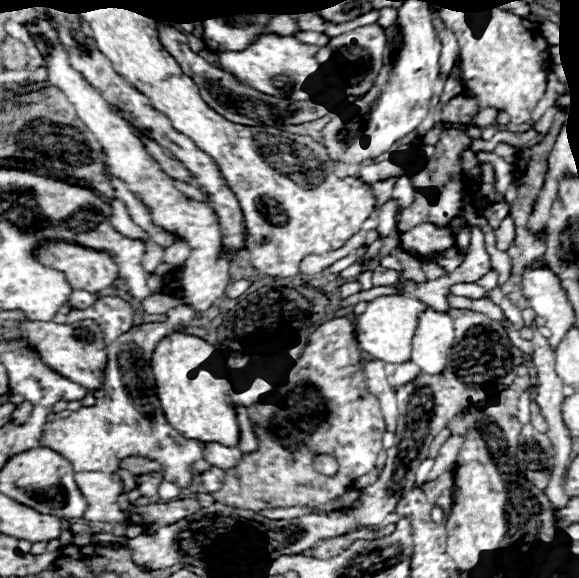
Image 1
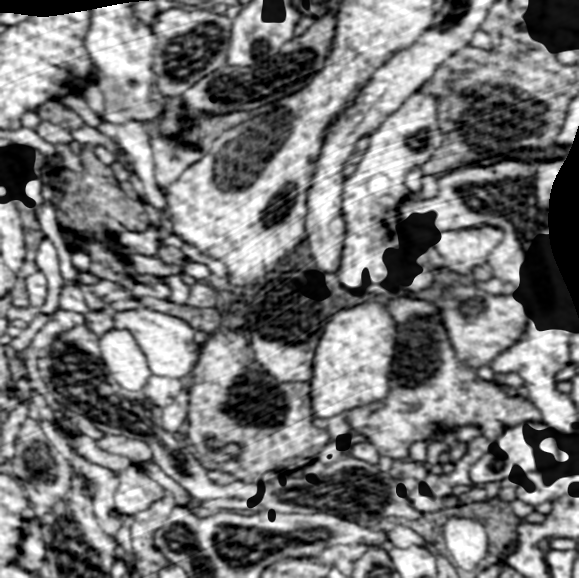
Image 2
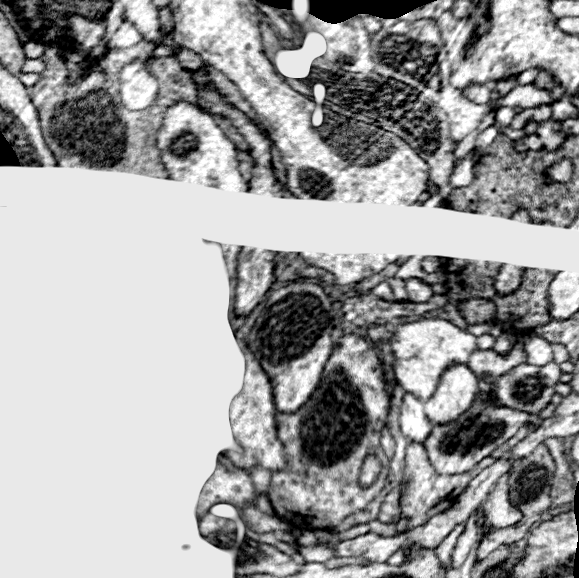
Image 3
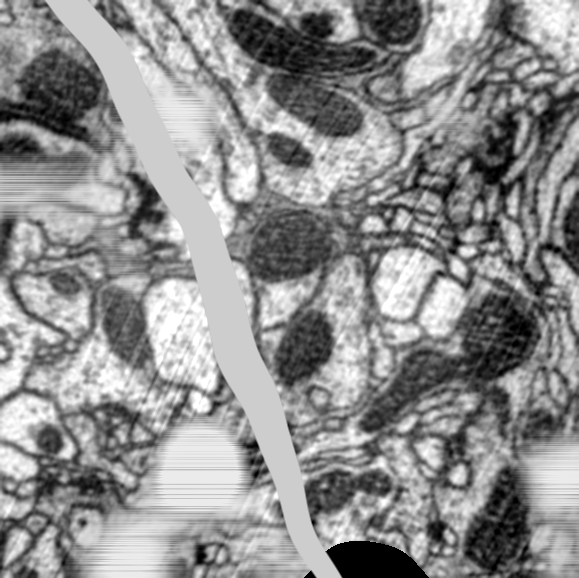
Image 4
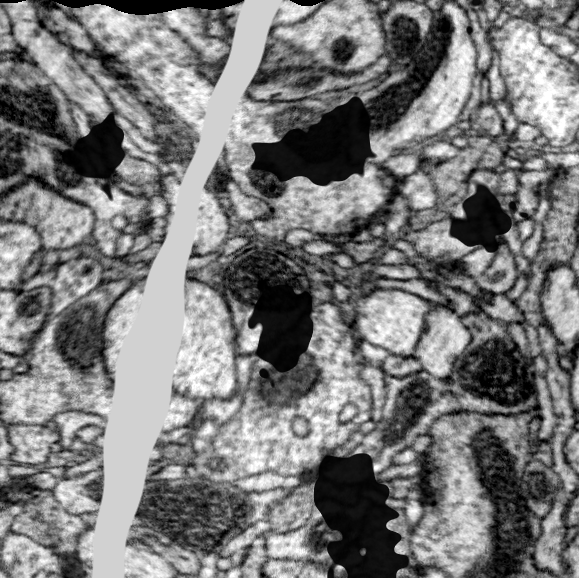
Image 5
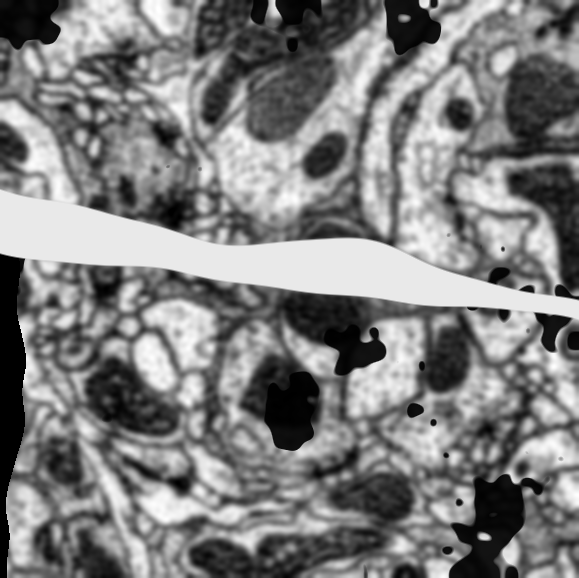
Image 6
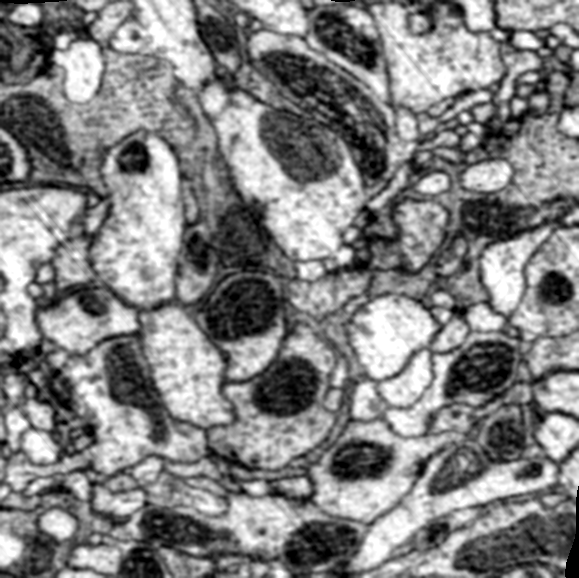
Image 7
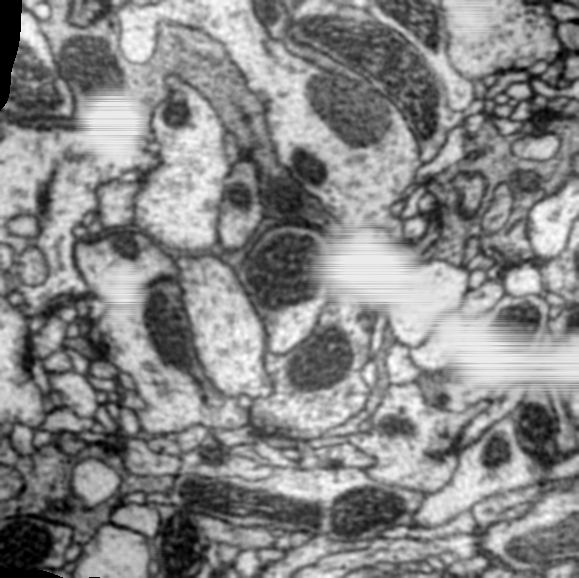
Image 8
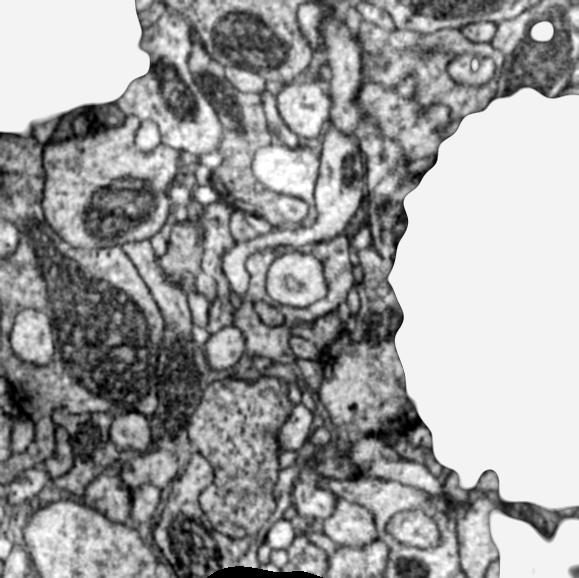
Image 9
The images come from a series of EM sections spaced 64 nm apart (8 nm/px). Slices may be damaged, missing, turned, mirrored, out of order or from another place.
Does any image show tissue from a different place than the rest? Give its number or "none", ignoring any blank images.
9

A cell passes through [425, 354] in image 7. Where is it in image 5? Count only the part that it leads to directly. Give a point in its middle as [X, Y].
[445, 337]

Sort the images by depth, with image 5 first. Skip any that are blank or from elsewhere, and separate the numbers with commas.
5, 1, 4, 2, 6, 3, 8, 7

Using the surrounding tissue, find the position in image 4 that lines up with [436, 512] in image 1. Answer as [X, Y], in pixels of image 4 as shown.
[420, 458]

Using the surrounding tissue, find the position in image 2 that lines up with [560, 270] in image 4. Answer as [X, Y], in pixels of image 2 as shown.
[0, 304]

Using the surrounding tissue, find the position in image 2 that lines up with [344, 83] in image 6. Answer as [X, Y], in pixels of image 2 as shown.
[299, 134]

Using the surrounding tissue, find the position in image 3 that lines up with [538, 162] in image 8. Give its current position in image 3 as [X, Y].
[556, 185]

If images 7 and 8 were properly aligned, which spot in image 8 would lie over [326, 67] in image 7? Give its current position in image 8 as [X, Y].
[381, 31]

